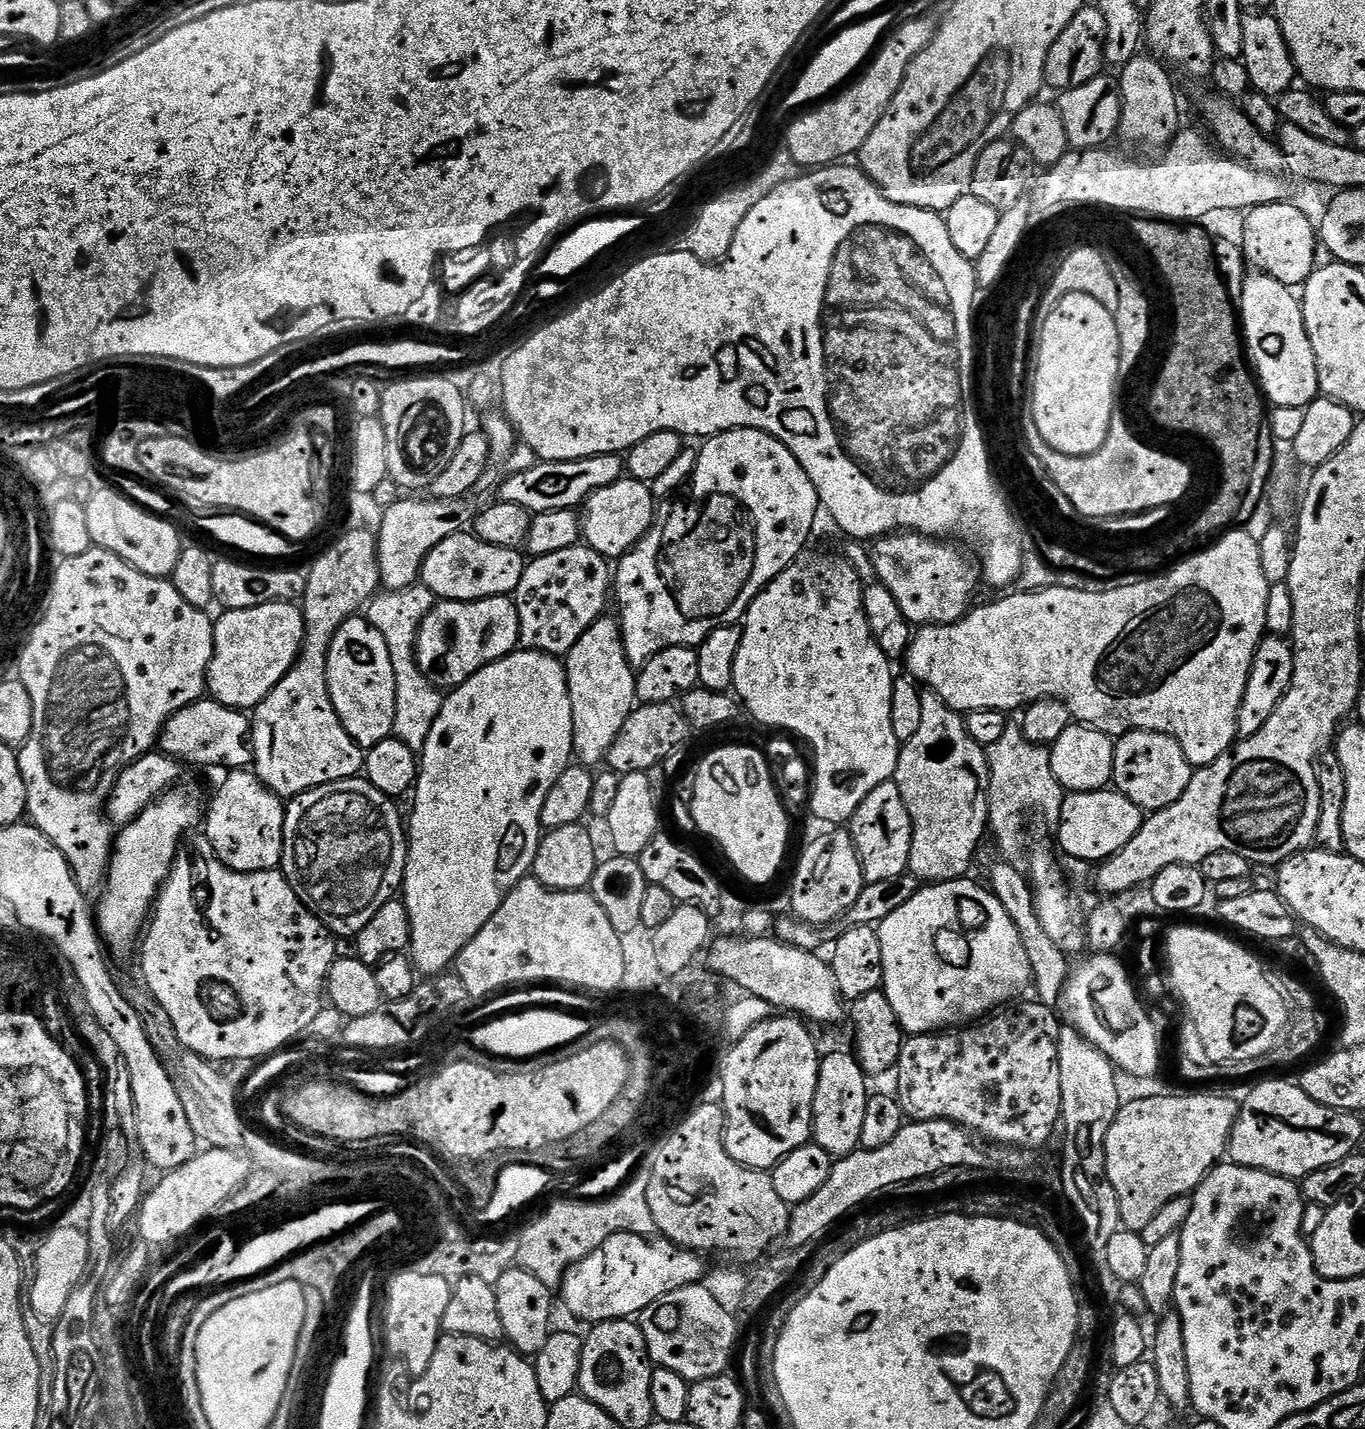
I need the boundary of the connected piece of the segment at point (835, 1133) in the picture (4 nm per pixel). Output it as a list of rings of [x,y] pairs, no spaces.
[[[851,1051],[832,1052],[820,1061],[818,1090],[812,1107],[812,1135],[814,1143],[822,1146],[834,1158],[849,1156],[860,1148],[862,1121],[870,1095],[869,1077],[860,1068],[860,1061]]]

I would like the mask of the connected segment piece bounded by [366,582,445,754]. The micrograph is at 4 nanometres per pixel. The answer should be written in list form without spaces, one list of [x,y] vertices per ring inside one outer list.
[[[419,582],[406,586],[402,590],[377,591],[366,605],[366,618],[386,642],[390,650],[390,663],[394,666],[394,726],[392,736],[401,740],[417,754],[424,751],[426,738],[434,730],[434,722],[442,710],[445,697],[441,689],[436,688],[422,674],[416,661],[416,635],[430,610],[437,604],[438,598],[424,584]]]

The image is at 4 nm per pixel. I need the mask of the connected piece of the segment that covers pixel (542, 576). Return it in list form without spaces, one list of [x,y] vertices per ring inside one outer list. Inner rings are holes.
[[[583,542],[554,554],[529,559],[524,566],[522,582],[518,582],[514,593],[520,623],[520,644],[525,649],[544,652],[548,656],[567,656],[574,642],[578,642],[578,638],[582,638],[582,634],[586,634],[586,630],[590,630],[590,626],[594,626],[594,622],[605,615],[607,608],[604,607],[610,604],[613,588],[614,572],[608,557],[598,554]]]

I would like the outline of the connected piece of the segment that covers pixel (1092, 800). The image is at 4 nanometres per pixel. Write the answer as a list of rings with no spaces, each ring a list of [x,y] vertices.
[[[1111,787],[1099,792],[1082,792],[1065,795],[1059,824],[1055,825],[1056,840],[1060,843],[1060,852],[1070,858],[1084,859],[1086,862],[1099,865],[1108,860],[1118,850],[1130,842],[1142,830],[1146,813],[1130,798],[1113,790]]]

